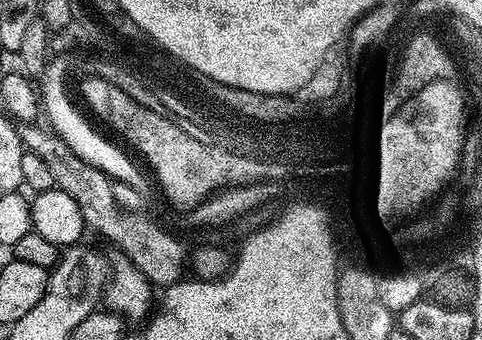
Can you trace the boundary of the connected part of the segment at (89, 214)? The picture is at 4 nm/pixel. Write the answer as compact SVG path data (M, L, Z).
M23 125L19 133L25 149L38 154L46 162L46 166L49 166L49 173L53 175L56 187L78 203L85 227L90 232L94 231L120 244L121 250L128 256L127 261L139 269L151 285L165 288L183 279L188 254L187 251L184 252L179 240L156 223L138 216L139 213L123 212L112 195L111 179L104 172L86 163L83 155L71 150L60 136L50 130L44 131L35 125Z

